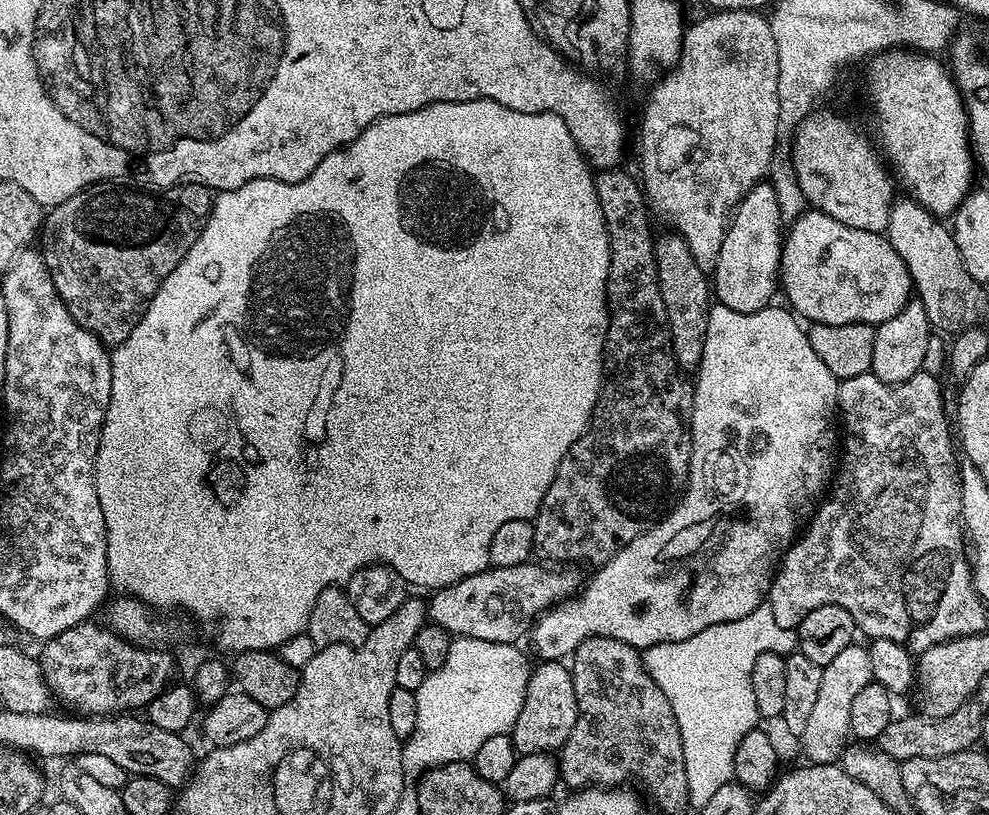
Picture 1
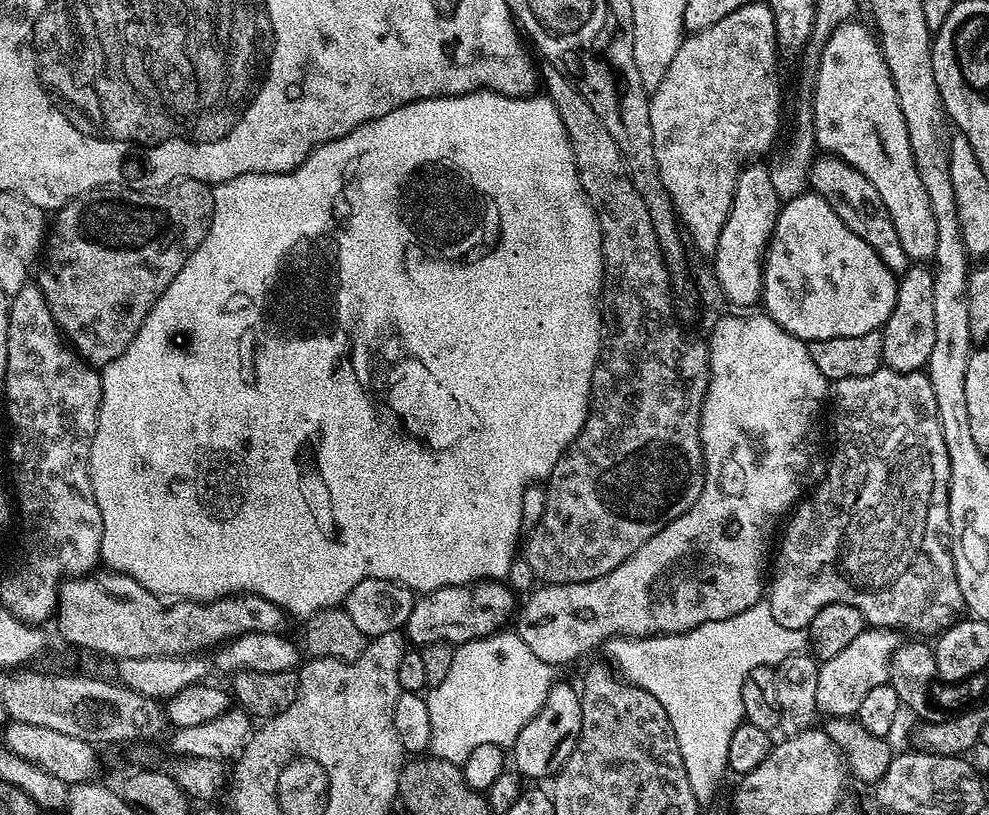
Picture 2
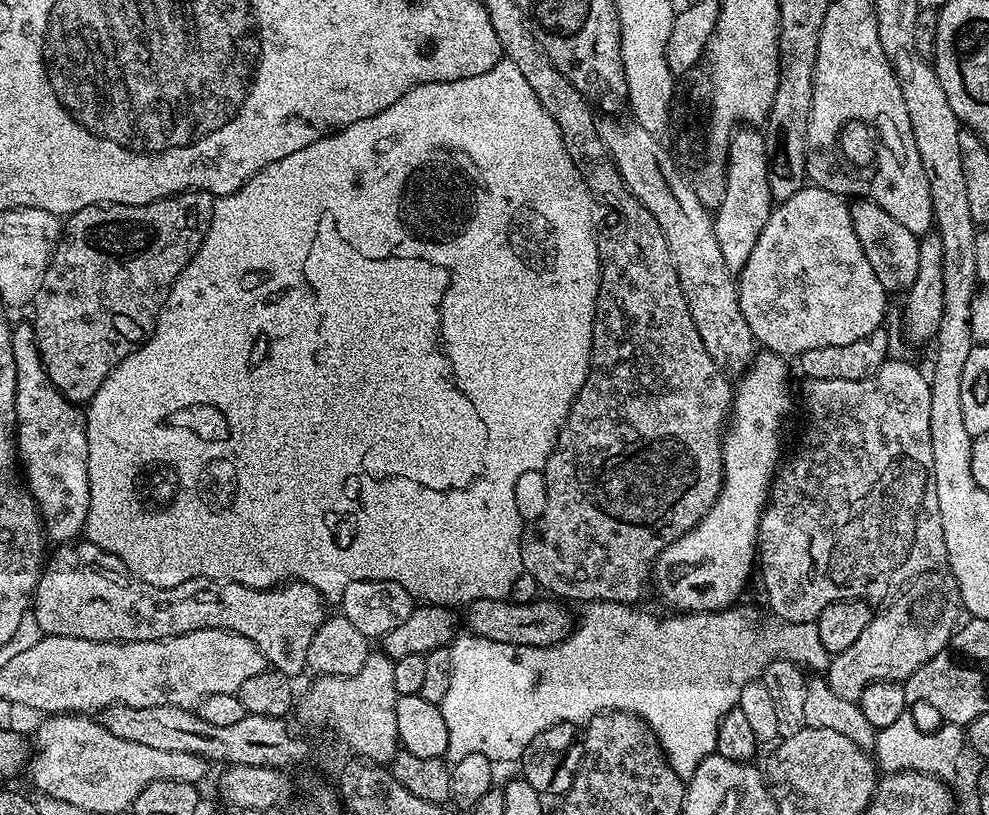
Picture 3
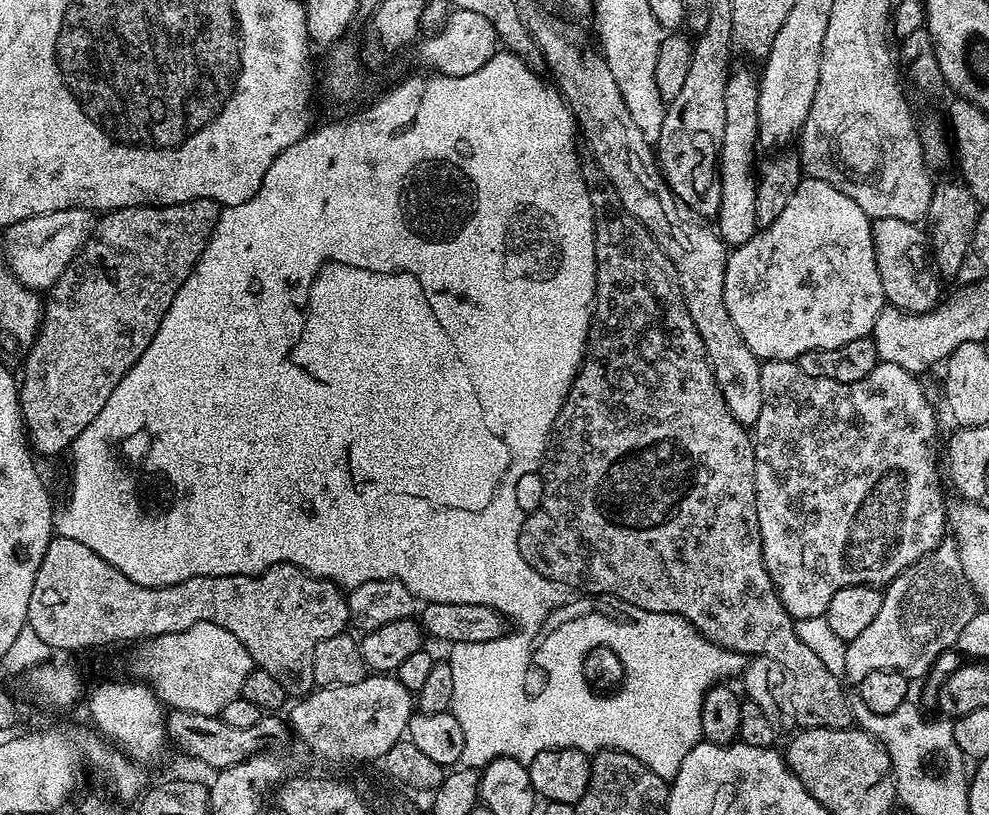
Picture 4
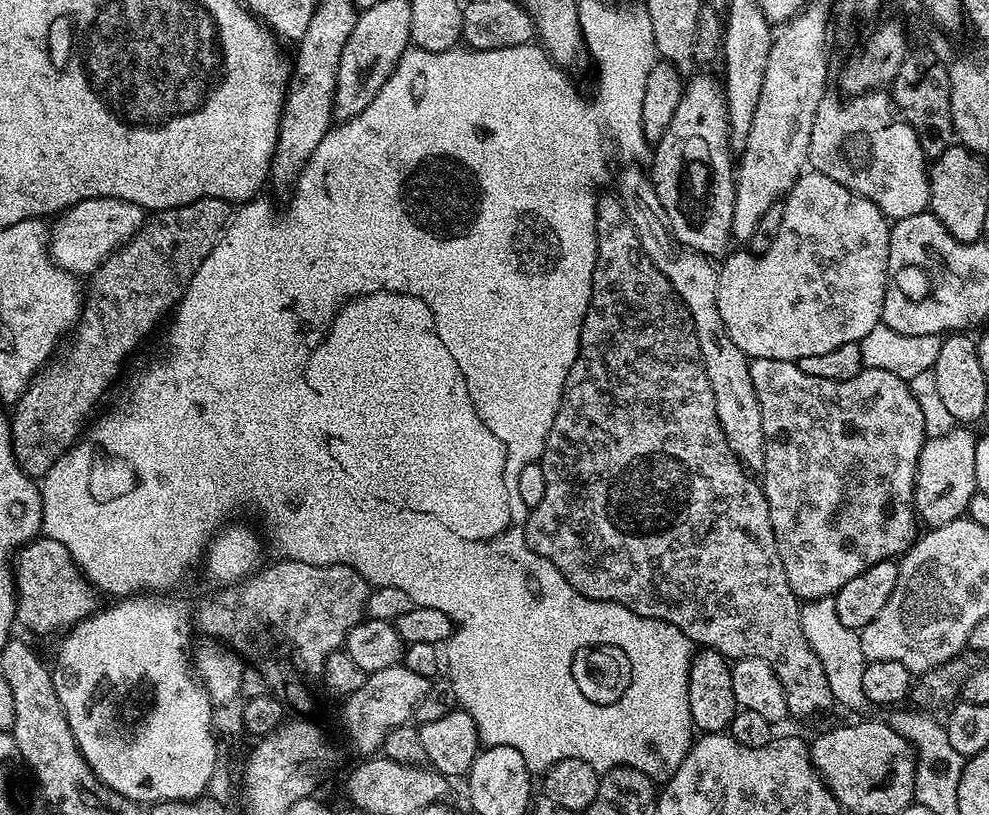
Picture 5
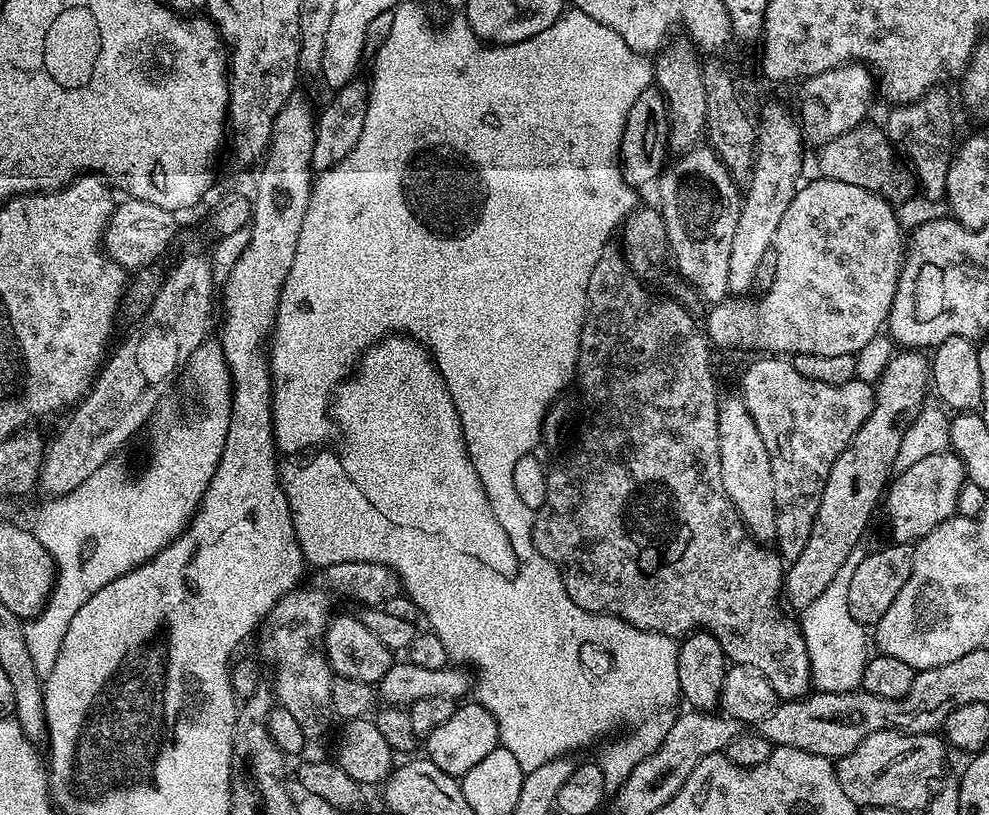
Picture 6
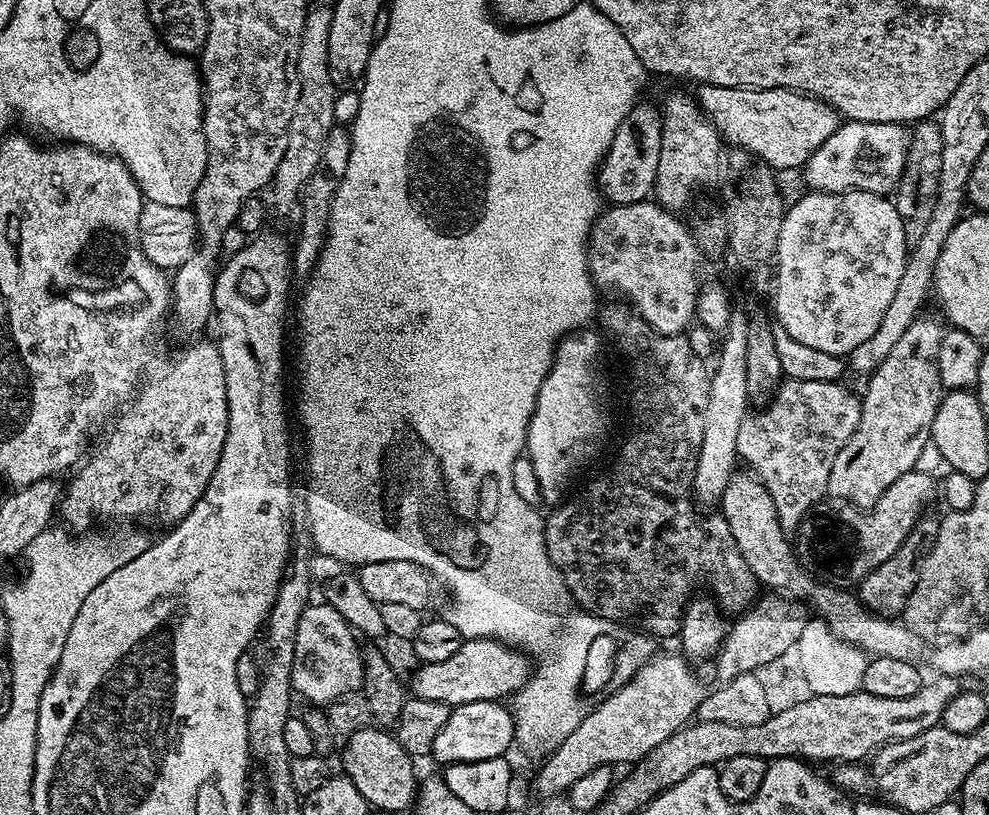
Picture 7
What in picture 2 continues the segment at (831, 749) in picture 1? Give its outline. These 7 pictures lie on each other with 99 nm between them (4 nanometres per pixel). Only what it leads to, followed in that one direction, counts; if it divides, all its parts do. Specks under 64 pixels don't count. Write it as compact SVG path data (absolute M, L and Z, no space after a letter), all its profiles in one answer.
M865 627L862 634L858 634L858 638L854 638L854 642L850 642L850 646L844 647L834 658L823 661L818 670L818 702L817 709L825 717L830 716L850 716L855 717L862 698L866 698L866 694L870 694L870 690L874 690L874 686L882 686L891 674L892 656L896 649L902 644L901 633L890 628L874 628Z

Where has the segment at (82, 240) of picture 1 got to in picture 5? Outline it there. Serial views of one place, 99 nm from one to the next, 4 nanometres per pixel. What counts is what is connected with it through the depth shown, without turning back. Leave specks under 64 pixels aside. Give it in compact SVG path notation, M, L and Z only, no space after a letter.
M209 196L190 202L186 206L157 211L149 215L141 228L91 273L87 281L89 284L86 284L84 307L70 336L72 345L69 346L68 353L61 360L53 359L40 369L40 373L32 379L28 389L15 401L13 408L16 409L11 409L10 412L14 458L27 476L43 478L50 466L54 466L54 462L58 462L58 458L62 458L64 453L81 439L88 415L95 410L96 403L107 394L108 387L115 382L120 367L128 360L128 355L155 330L156 323L164 315L167 317L175 309L189 278L194 274L194 270L198 270L198 266L202 266L206 254L214 250L228 226L229 219L229 201Z

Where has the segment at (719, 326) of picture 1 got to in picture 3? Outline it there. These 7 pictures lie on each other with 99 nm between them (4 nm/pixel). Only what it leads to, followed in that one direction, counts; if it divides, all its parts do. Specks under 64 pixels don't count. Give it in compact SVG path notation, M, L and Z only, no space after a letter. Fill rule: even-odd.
M760 350L752 357L752 363L743 373L744 381L734 388L730 423L724 433L722 462L724 463L724 481L720 487L714 506L682 538L666 546L656 557L650 568L651 583L656 583L656 592L665 604L665 609L676 614L689 612L723 612L733 607L744 592L748 579L754 576L758 564L758 541L760 539L760 519L773 479L781 463L780 423L788 412L788 364L785 357L775 352ZM481 598L471 601L467 605L468 628L480 640L544 648L559 644L572 631L574 616L572 620L563 603L552 598L544 599L548 600L536 600L533 604L515 604L512 598Z

